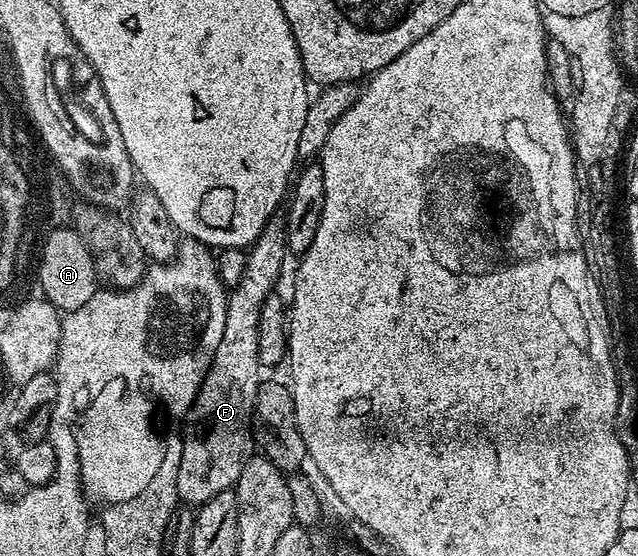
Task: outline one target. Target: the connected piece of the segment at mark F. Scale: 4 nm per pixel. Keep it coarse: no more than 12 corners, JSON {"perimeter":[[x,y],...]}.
{"perimeter":[[269,220],[228,296],[180,439],[176,496],[199,507],[252,457],[261,307],[288,257]]}

